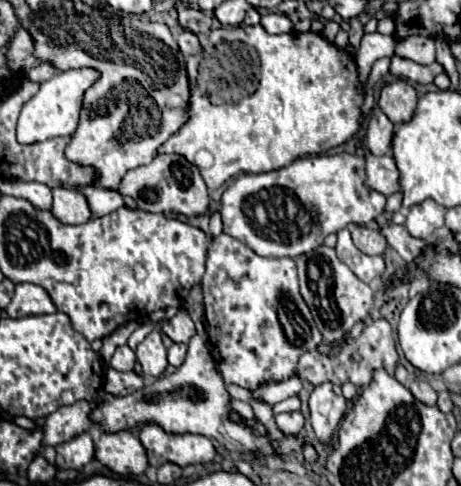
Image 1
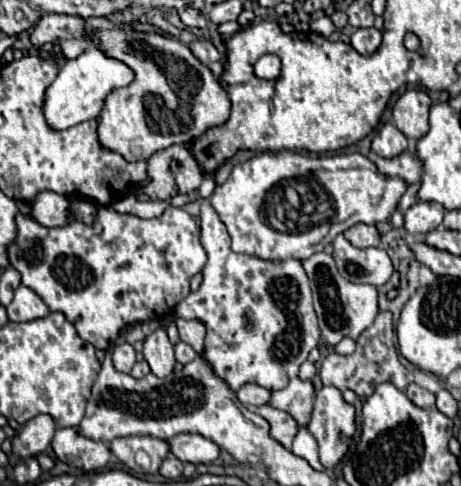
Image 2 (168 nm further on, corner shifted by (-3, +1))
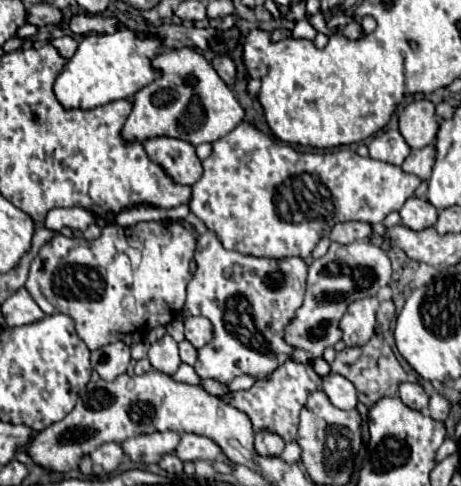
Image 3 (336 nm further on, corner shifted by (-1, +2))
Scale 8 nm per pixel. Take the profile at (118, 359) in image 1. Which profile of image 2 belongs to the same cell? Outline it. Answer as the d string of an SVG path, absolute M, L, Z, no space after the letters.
M119 343L111 349L111 359L117 371L131 373L131 367L135 365L135 351L129 343Z

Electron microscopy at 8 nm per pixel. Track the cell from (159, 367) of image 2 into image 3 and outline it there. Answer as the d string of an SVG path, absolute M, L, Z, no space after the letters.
M165 334L157 342L153 342L149 348L149 362L155 370L173 376L181 364L177 342L169 334Z

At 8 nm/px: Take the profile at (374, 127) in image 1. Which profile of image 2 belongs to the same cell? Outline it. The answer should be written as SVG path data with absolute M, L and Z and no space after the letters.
M385 123L379 129L379 133L375 135L371 149L383 159L393 159L393 157L401 155L407 149L407 145L409 145L407 137L393 123Z

